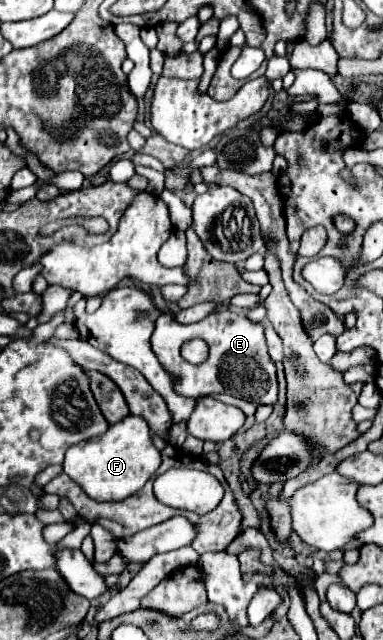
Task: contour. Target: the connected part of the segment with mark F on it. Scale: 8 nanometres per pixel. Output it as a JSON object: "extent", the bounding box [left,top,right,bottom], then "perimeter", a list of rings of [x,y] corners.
{"extent":[63,415,161,501],"perimeter":[[[127,415],[103,435],[71,445],[65,453],[63,471],[95,501],[123,501],[135,495],[155,475],[161,455],[151,443],[151,429],[139,415]]]}

